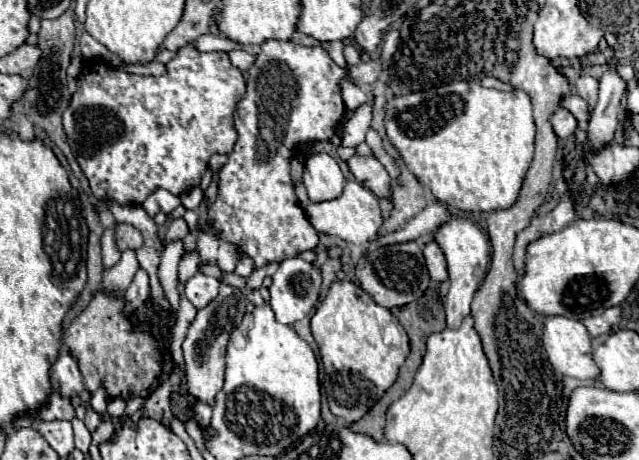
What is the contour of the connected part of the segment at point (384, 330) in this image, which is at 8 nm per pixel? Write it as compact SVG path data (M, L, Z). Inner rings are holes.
M335 280L311 318L313 338L319 344L325 368L325 394L331 412L347 426L367 414L367 410L397 380L399 368L409 356L409 338L399 320L349 280Z

